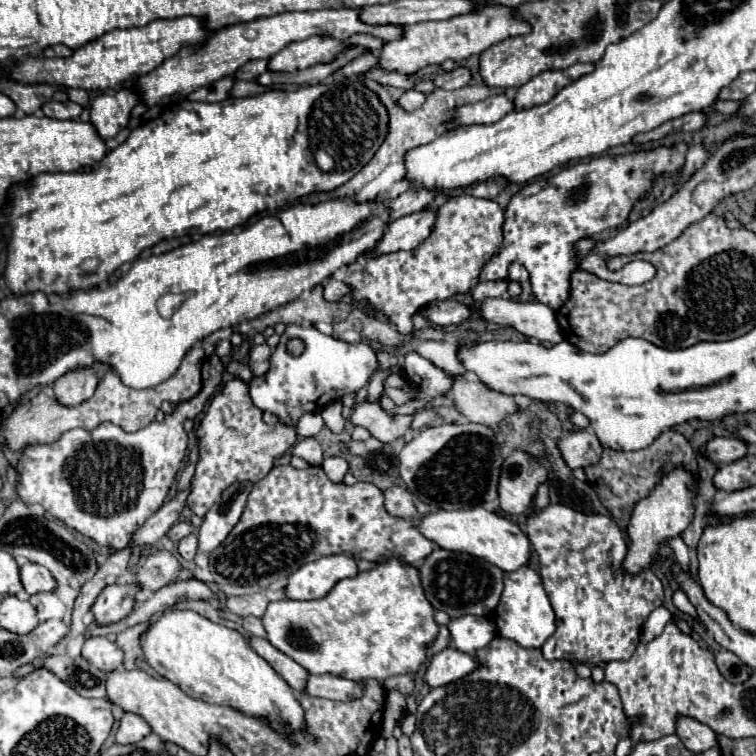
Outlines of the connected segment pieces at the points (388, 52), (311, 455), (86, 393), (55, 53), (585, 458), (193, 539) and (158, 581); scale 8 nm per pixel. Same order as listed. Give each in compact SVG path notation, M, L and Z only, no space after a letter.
M487 6L471 14L453 16L439 22L421 22L413 26L403 26L403 34L397 40L385 42L381 54L377 56L377 68L387 72L415 74L429 64L441 64L445 60L461 62L473 54L481 54L489 46L519 34L529 34L531 26L515 18L515 10L507 6Z
M305 438L293 446L293 456L301 456L311 464L321 464L323 454L321 454L321 444L315 438Z
M95 368L75 370L73 374L67 374L65 378L59 378L53 384L55 400L63 406L79 406L81 402L89 400L97 388L97 372Z
M57 44L57 46L51 46L51 48L45 50L47 58L69 58L71 54L73 54L73 50L63 46L63 44Z
M575 430L559 440L561 454L569 468L593 466L599 462L603 446L591 430Z
M189 534L179 542L179 554L185 560L193 560L195 558L195 554L197 554L197 536L195 534Z
M159 550L159 552L151 554L145 560L145 564L133 574L133 582L137 582L145 590L157 592L161 586L177 580L181 570L183 568L181 568L179 560L171 552Z

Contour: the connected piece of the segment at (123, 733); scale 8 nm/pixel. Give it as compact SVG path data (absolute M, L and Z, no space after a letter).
M127 712L119 722L115 740L117 740L117 744L135 744L141 738L145 738L149 732L151 732L151 728L141 716Z

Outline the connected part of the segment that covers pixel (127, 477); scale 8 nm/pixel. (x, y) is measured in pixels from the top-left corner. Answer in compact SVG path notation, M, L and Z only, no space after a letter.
M209 356L203 364L203 388L191 400L175 404L173 412L167 414L163 422L151 422L147 428L127 434L111 422L99 424L95 430L71 430L65 432L57 442L47 446L27 446L21 454L17 466L17 494L25 504L41 504L45 512L63 520L69 528L75 528L83 536L91 538L99 546L113 550L127 548L133 540L137 528L153 516L165 502L177 472L183 467L187 450L187 432L183 430L185 420L193 420L207 404L207 400L217 392L223 380L223 364L219 356Z

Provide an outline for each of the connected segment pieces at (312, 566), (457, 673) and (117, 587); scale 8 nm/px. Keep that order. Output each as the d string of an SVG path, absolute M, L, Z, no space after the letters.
M345 554L325 556L301 566L289 576L285 594L291 600L317 600L323 598L339 580L359 574L355 558Z
M445 648L437 652L431 662L425 668L425 682L431 688L445 686L457 678L463 678L465 674L471 674L477 668L477 658L471 654L461 654L459 650Z
M129 582L107 586L93 604L93 624L109 626L123 620L135 604L135 592L139 586L129 586Z

